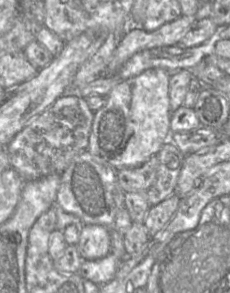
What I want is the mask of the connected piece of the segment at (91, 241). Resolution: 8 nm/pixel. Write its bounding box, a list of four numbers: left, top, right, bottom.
[76,225,111,260]

